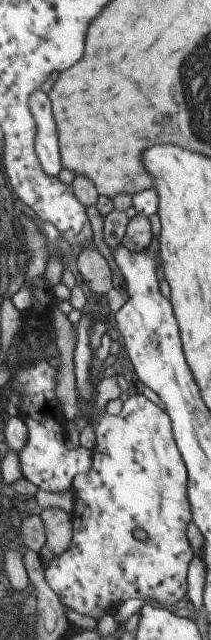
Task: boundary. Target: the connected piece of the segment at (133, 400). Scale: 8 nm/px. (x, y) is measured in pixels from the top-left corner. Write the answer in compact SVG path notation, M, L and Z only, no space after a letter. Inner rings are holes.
M90 307L76 323L76 344L72 355L77 403L81 401L86 404L84 407L92 408L89 423L95 438L91 450L92 463L87 473L73 476L71 491L74 508L69 514L72 521L71 541L69 547L52 558L44 568L44 578L62 605L97 621L109 607L126 599L149 598L159 606L173 605L181 597L186 599L185 573L193 553L186 536L186 525L191 521L186 494L186 467L177 449L167 412L135 391L131 391L122 403L118 416L94 411L92 393L95 393L96 381L89 376L94 351L89 345L88 331L96 321L95 310L97 308ZM136 528L145 531L142 540L133 535Z

